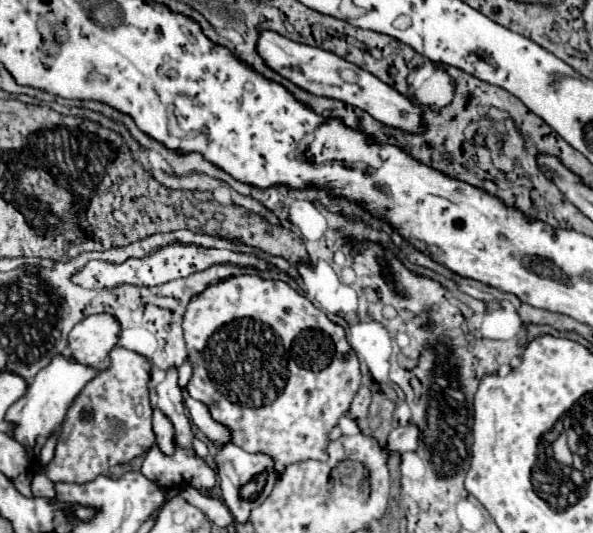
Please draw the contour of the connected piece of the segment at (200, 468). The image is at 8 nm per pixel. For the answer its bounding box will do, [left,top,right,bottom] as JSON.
[140,445,216,493]

